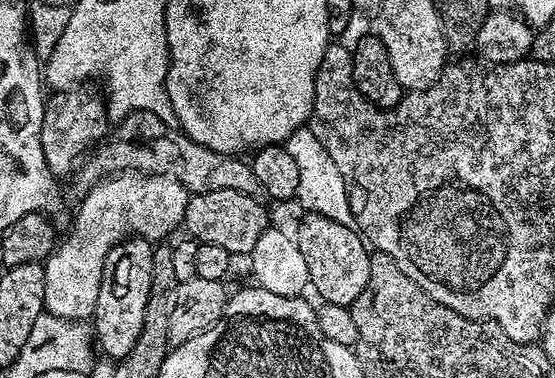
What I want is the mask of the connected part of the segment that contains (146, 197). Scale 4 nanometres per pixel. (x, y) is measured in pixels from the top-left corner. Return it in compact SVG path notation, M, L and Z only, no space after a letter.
M133 170L128 174L113 174L108 178L98 179L101 181L82 198L69 237L62 244L60 241L43 261L45 265L44 311L64 320L85 322L86 319L88 321L99 302L101 279L105 273L105 259L109 251L127 236L143 236L150 242L161 242L168 237L165 236L168 232L182 227L191 193L185 189L176 175L153 175L157 174L146 174L141 170Z

